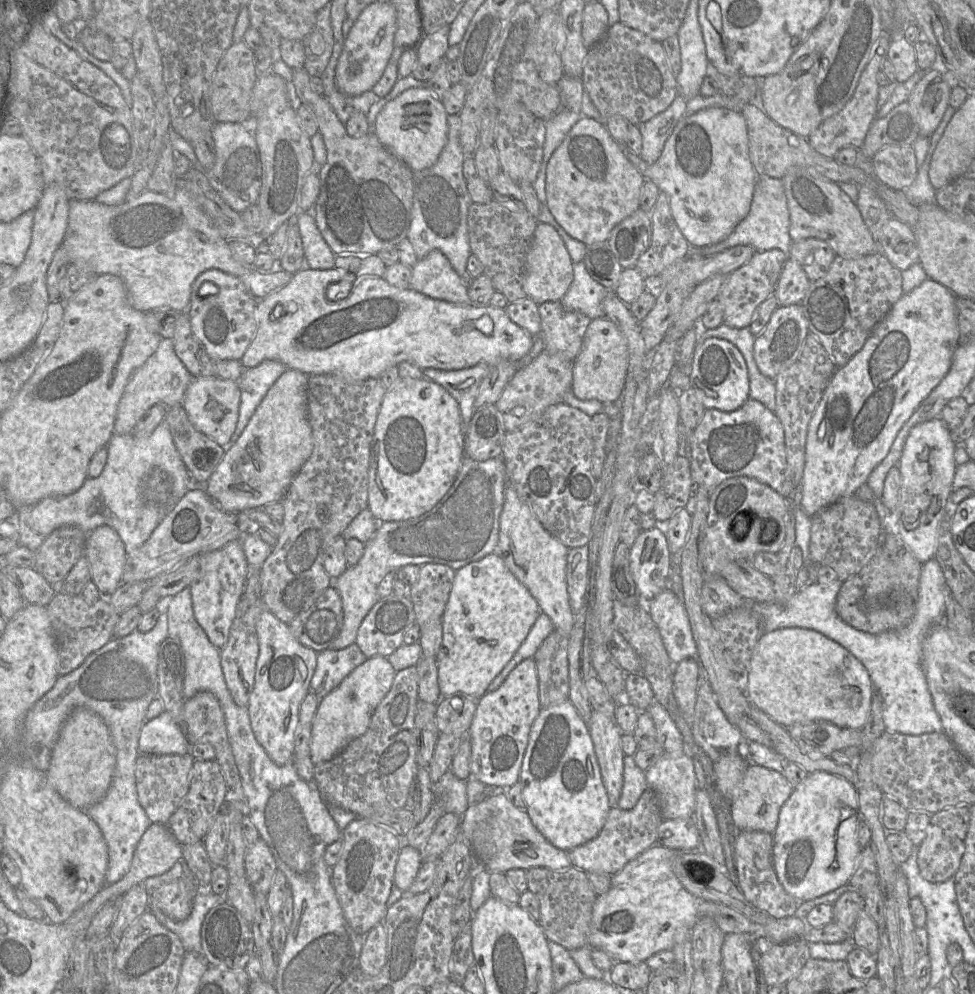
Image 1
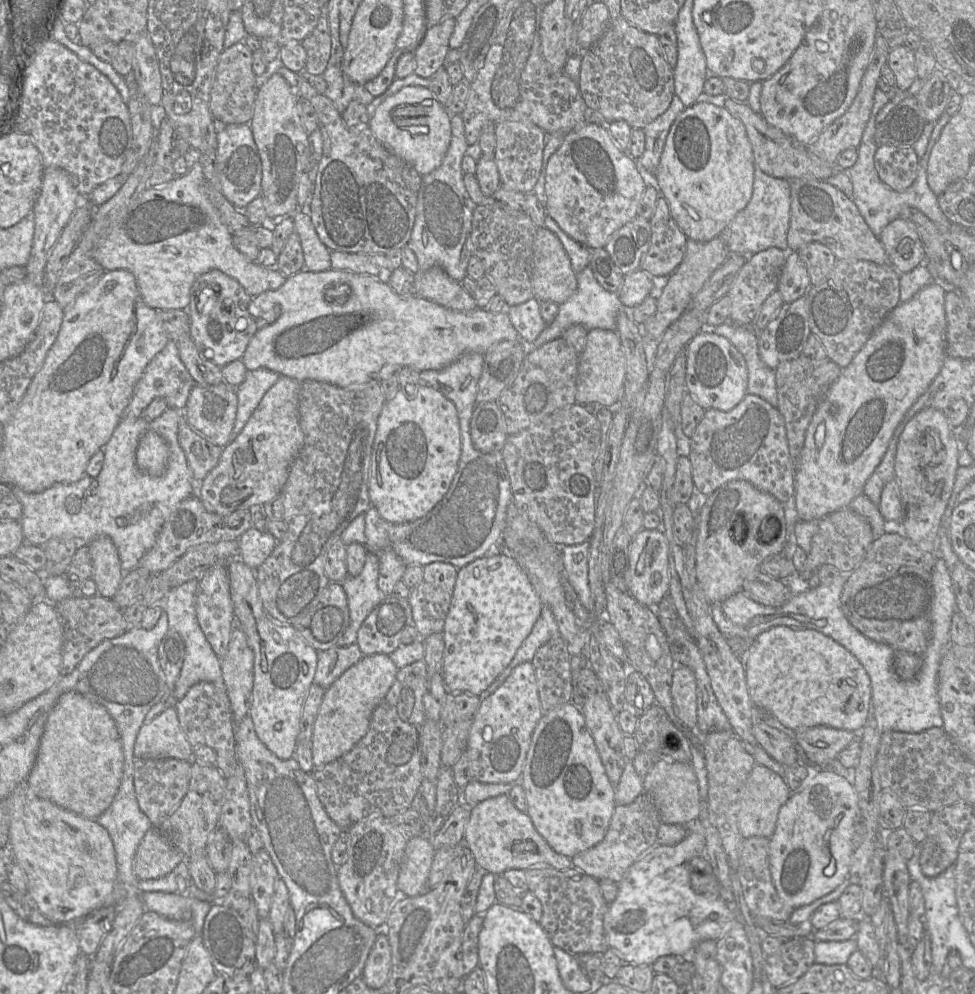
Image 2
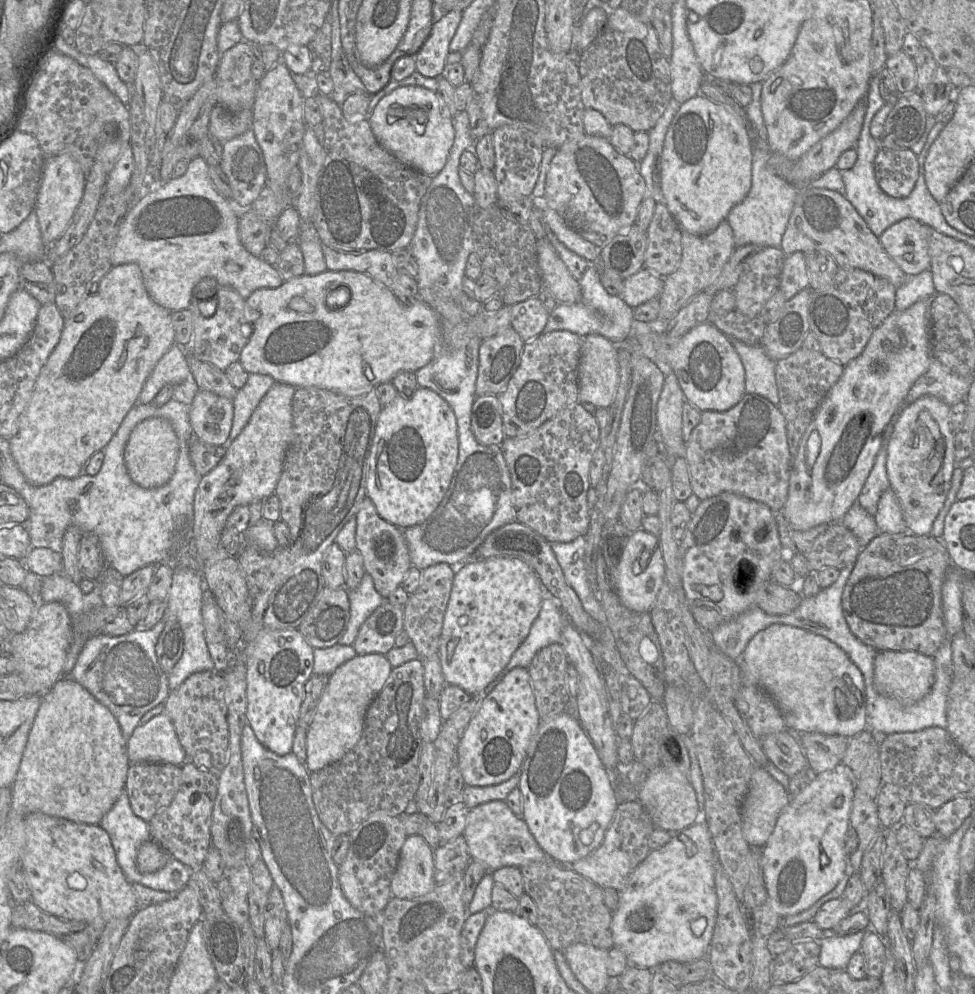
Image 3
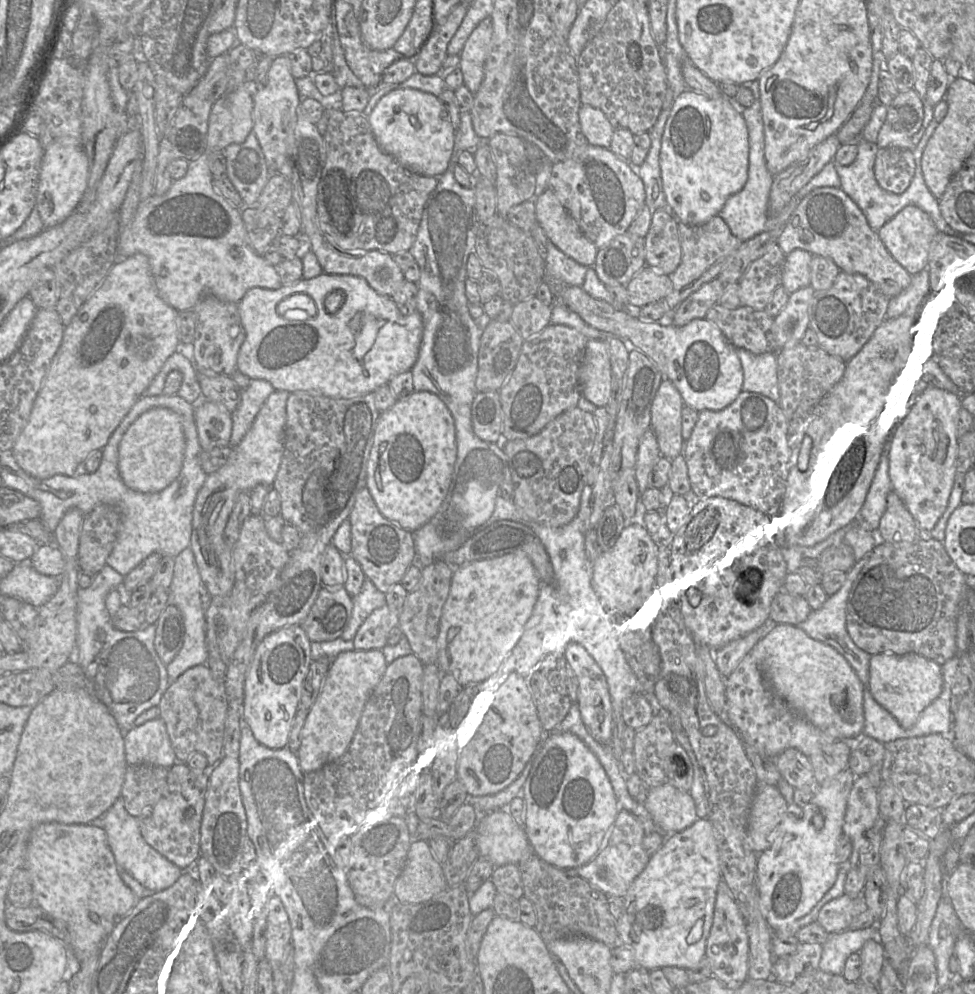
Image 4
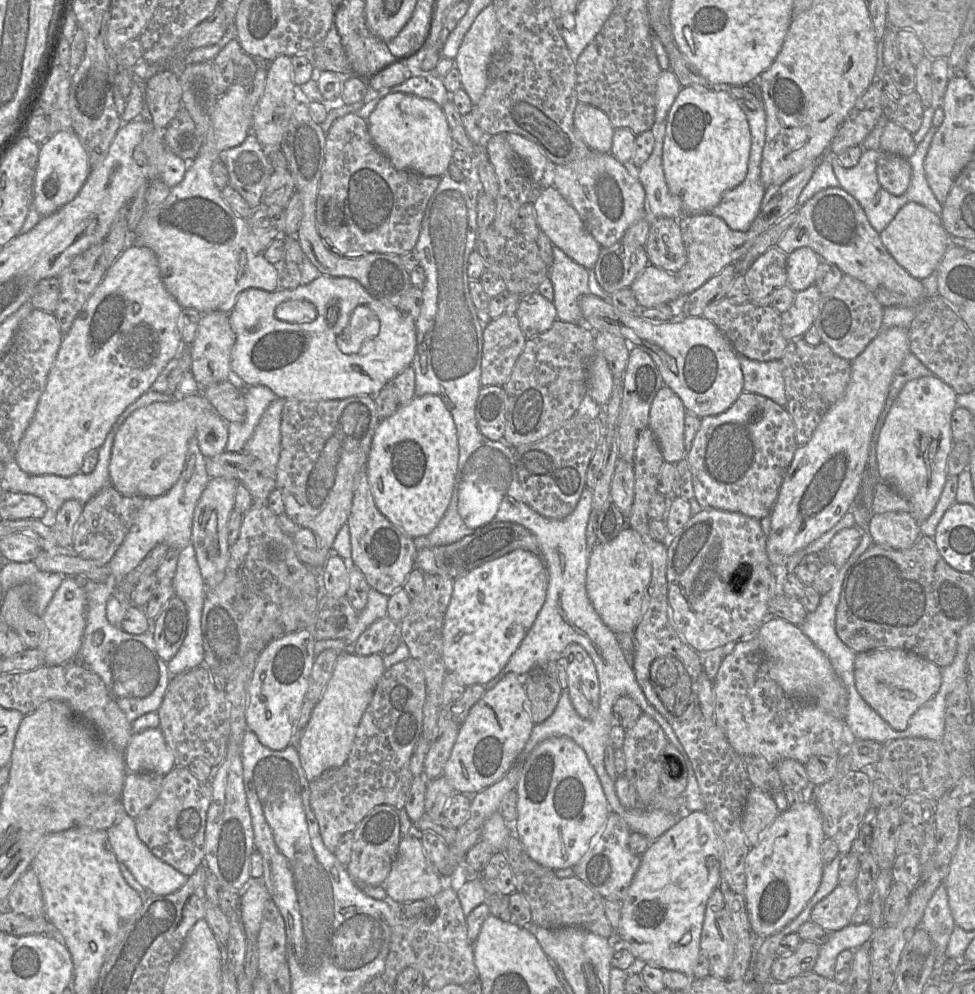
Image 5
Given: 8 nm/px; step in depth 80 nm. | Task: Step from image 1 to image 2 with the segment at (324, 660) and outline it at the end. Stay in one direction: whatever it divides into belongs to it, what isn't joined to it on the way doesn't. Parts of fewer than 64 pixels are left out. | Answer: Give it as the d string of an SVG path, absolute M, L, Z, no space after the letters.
M356 643L317 652L317 668L313 682L325 690L364 657Z

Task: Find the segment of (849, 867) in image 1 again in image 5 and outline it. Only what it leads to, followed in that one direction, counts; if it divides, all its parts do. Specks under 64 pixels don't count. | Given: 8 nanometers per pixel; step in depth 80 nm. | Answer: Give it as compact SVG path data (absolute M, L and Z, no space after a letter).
M813 802L780 812L746 857L746 907L751 928L759 938L779 932L792 922L817 892L824 865L820 847L826 835Z

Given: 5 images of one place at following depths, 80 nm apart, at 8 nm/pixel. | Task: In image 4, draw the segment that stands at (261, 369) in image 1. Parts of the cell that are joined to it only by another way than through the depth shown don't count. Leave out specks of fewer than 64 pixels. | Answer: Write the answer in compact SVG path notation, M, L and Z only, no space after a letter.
M251 379L245 389L241 389L238 407L232 412L232 432L229 447L237 446L251 428L262 405L275 390L266 380Z

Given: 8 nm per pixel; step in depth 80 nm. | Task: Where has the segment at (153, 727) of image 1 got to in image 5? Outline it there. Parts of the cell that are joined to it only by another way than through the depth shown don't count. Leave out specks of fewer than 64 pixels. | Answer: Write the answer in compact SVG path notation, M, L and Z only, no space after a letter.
M160 728L133 733L124 752L127 772L167 775L174 767L174 756Z

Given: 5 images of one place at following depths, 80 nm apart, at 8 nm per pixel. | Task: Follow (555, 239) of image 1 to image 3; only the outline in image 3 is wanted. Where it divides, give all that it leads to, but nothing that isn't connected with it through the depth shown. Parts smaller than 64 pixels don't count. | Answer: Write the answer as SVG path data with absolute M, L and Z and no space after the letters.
M547 237L537 239L537 258L542 288L547 289L560 303L577 303L582 299L578 281L570 274Z

